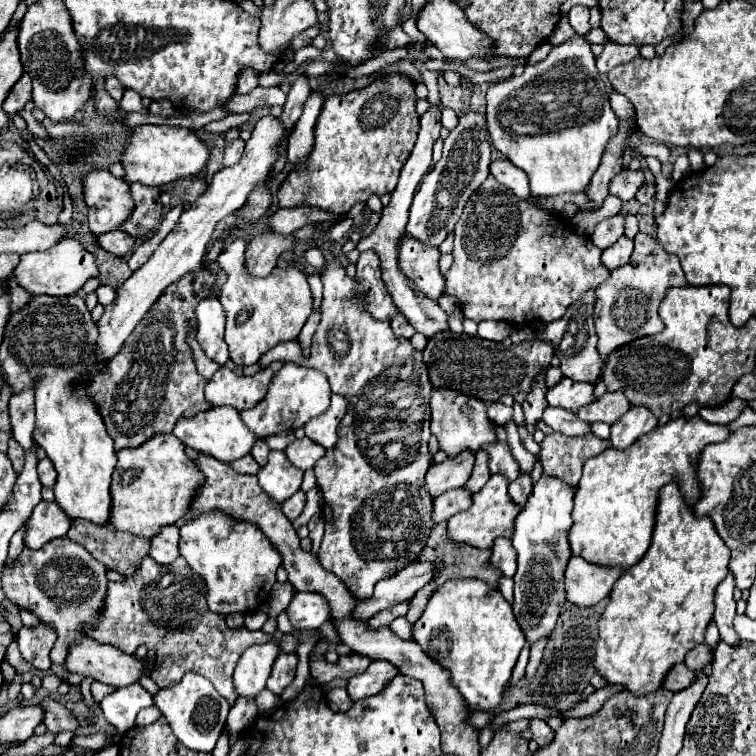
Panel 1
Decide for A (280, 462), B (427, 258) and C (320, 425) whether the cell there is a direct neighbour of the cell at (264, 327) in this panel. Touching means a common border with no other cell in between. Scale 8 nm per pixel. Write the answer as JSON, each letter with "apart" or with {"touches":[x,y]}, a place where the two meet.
{"A":"apart","B":"apart","C":"apart"}

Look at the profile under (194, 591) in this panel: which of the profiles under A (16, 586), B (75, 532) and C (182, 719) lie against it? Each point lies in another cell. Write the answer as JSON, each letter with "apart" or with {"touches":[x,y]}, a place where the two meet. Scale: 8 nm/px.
{"A":{"touches":[97,610]},"B":{"touches":[136,566]},"C":{"touches":[207,679]}}

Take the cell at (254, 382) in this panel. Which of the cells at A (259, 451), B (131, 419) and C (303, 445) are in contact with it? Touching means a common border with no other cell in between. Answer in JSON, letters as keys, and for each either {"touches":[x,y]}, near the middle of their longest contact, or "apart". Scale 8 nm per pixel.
{"A":"apart","B":{"touches":[206,396]},"C":"apart"}

